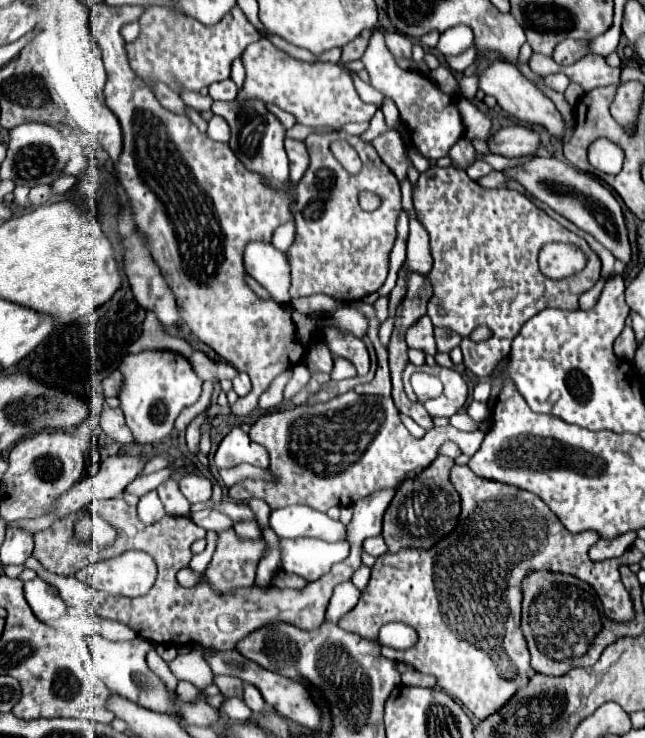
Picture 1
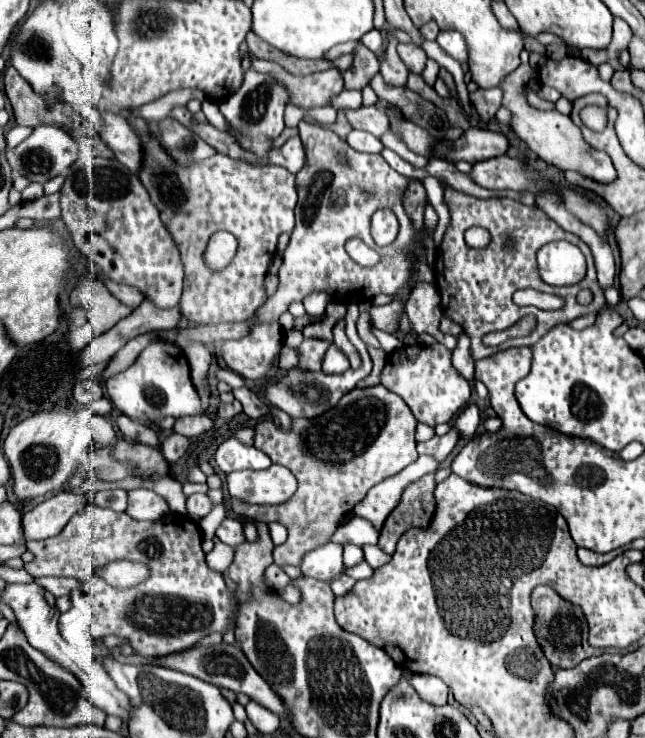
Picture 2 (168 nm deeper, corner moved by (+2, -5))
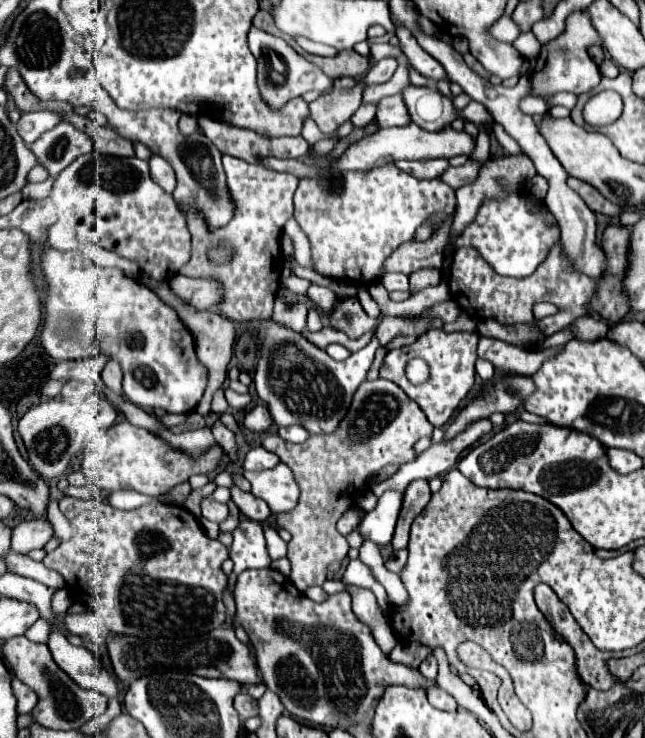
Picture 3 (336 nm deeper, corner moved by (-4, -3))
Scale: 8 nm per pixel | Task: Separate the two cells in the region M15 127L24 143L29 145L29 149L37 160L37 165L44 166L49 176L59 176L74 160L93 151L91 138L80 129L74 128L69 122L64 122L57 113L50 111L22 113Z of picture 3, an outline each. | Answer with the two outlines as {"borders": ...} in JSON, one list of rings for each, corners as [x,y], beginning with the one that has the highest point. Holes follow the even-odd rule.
{"borders":[[[[50,111],[22,113],[20,120],[15,123],[18,135],[22,137],[24,143],[30,145],[35,140],[51,128],[55,124],[63,122],[62,117],[57,113]]],[[[63,121],[43,132],[29,149],[37,165],[44,166],[49,176],[59,176],[74,160],[92,152],[93,142],[85,132]]]]}

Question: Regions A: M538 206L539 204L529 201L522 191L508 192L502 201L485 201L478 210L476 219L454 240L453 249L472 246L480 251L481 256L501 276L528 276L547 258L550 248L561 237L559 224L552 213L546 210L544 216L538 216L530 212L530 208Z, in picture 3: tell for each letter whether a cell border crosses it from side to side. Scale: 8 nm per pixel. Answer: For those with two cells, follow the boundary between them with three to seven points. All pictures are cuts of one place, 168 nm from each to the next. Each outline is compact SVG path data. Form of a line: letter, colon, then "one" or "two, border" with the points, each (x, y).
A: one

